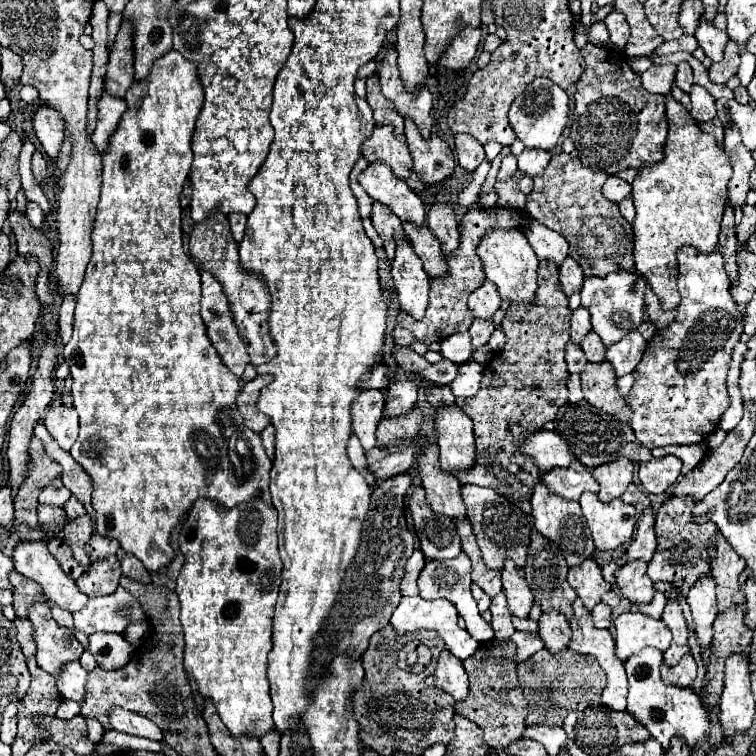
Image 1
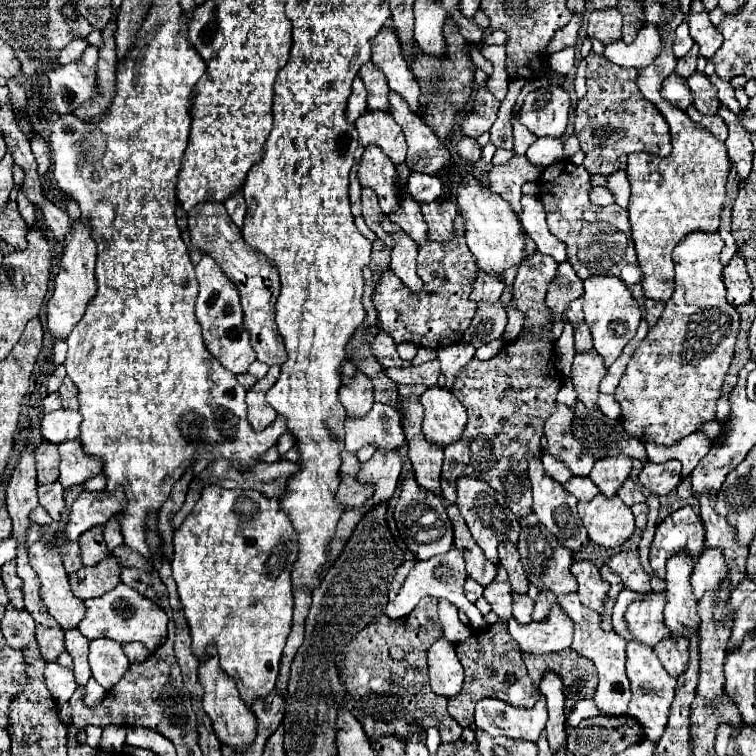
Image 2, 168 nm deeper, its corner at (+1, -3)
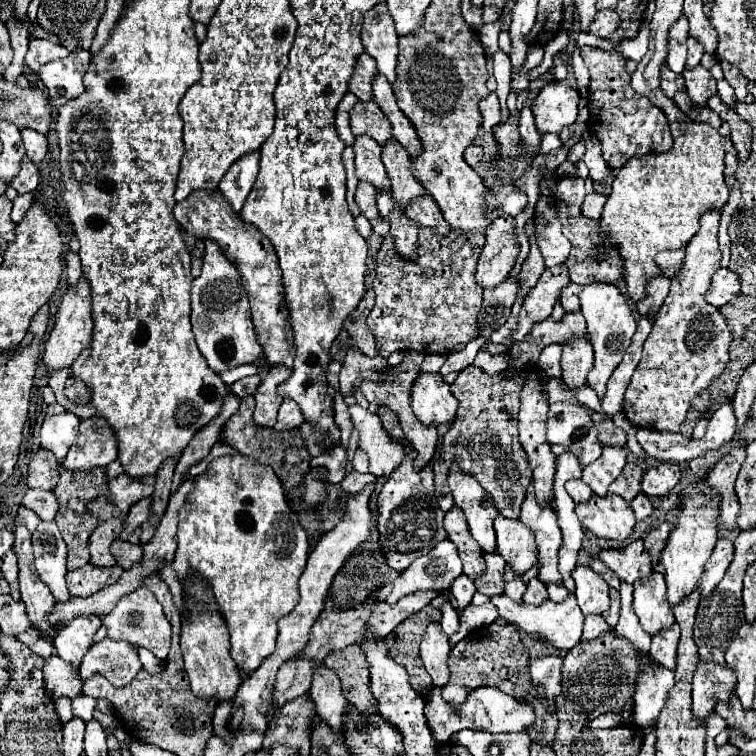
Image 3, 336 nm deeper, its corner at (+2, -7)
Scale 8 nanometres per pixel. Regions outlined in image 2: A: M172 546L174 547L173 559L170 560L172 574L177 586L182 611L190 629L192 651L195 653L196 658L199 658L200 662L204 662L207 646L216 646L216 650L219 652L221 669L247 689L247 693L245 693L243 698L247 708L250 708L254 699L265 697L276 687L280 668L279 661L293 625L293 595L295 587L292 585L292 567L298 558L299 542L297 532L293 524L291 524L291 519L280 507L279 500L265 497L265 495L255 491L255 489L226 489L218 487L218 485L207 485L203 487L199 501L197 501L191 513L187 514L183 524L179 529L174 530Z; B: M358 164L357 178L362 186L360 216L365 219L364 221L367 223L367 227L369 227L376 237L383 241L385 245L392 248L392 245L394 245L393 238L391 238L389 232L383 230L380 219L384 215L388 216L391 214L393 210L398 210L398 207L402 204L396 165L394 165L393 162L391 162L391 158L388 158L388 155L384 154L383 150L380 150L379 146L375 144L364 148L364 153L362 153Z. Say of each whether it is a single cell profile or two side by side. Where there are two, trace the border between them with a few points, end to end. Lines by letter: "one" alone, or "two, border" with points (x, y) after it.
A: one
B: two, border (362, 188), (364, 186), (369, 187), (376, 194), (379, 208), (384, 214)

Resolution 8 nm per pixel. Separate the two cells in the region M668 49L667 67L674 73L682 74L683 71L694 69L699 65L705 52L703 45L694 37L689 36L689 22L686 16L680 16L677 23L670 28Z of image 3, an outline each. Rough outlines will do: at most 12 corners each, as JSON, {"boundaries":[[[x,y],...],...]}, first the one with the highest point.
{"boundaries":[[[689,22],[670,28],[667,67],[682,74],[687,61]],[[689,36],[685,70],[697,67],[704,54],[703,45]]]}

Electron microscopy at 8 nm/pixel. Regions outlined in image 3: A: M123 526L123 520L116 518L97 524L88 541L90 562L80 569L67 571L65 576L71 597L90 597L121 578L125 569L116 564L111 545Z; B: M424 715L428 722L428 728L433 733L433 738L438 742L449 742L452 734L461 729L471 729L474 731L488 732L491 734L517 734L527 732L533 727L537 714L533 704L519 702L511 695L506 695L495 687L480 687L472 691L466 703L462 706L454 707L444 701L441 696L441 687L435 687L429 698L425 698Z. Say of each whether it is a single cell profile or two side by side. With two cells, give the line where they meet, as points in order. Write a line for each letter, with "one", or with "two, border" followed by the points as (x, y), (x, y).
A: two, border (89, 562), (96, 566), (116, 564)
B: one

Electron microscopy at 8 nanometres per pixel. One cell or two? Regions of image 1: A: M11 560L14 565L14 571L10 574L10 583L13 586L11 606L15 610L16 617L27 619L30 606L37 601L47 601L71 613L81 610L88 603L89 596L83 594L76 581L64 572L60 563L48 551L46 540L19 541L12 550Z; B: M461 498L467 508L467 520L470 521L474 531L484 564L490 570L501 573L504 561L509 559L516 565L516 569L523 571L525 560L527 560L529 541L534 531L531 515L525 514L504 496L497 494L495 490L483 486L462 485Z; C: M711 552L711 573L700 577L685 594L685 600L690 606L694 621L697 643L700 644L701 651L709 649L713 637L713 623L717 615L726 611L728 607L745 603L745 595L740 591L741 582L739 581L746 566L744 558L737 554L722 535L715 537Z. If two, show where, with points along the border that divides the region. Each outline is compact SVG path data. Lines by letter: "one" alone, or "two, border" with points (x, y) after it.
A: two, border (14, 571), (18, 571), (33, 579), (41, 587), (43, 596), (47, 600)
B: one
C: two, border (711, 573), (710, 575), (715, 581), (715, 600), (718, 614)

